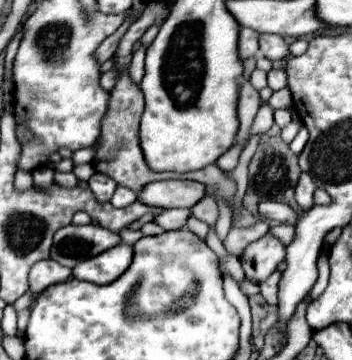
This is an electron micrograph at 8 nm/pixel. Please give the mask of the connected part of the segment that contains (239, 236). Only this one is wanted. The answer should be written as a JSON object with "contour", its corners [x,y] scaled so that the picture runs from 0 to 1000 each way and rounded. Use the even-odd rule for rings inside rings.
{"contour":[[[750,614],[727,619],[722,631],[705,631],[705,636],[659,636],[659,642],[648,647],[648,658],[636,664],[636,686],[642,686],[642,697],[648,697],[653,708],[682,714],[682,708],[693,703],[699,681],[710,681],[710,675],[727,669],[727,664],[739,664],[761,636],[767,636],[767,631],[761,631],[761,619],[750,619]]]}

